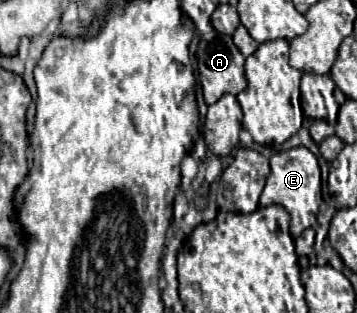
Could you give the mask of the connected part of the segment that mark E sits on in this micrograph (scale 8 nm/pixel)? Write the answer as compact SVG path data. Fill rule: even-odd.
M297 146L297 148L291 148L287 152L273 154L269 164L271 164L271 174L267 178L267 184L265 184L265 190L261 194L259 204L261 206L269 206L269 204L283 206L287 210L289 218L291 218L289 220L291 236L297 238L297 236L301 236L303 230L307 230L315 224L315 218L317 218L317 212L319 212L321 172L319 172L317 158L305 146Z

